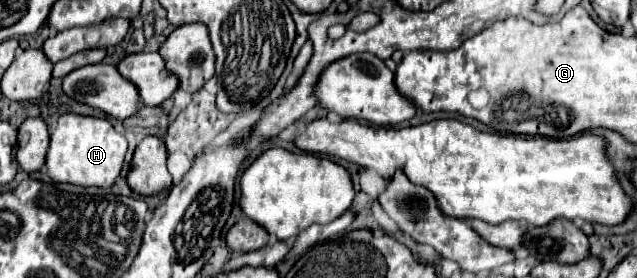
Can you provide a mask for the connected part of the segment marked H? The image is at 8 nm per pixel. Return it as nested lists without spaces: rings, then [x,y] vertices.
[[[65,112],[59,116],[57,128],[51,132],[47,170],[51,180],[55,182],[107,188],[117,180],[125,152],[127,152],[127,140],[125,136],[115,132],[109,120]]]

